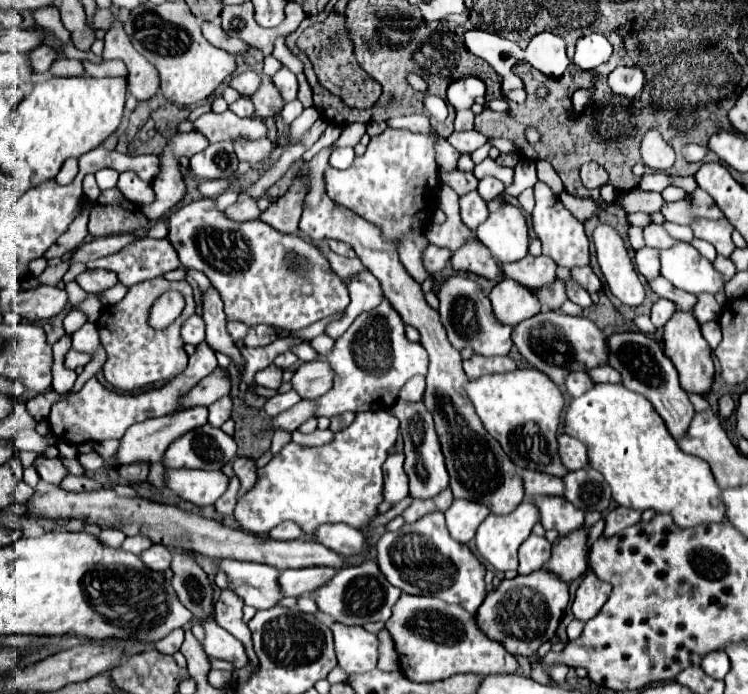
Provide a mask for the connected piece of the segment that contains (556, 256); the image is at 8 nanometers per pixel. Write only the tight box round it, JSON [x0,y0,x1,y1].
[533,181,589,265]

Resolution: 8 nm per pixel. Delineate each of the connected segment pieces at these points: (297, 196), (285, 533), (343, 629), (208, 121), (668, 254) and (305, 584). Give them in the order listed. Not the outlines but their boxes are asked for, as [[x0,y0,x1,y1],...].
[[259,177,307,233],[271,521,301,539],[331,623,379,673],[193,111,267,143],[659,243,723,295],[279,567,335,597]]

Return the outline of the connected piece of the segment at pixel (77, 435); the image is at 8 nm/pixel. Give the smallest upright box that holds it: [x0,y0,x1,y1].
[47,341,217,445]

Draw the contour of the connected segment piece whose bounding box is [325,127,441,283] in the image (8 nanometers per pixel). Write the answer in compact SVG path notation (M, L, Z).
M387 127L381 135L369 141L365 155L355 157L349 169L339 171L329 167L325 171L325 191L335 203L381 227L385 237L399 239L401 263L417 283L423 283L429 277L421 263L421 253L429 245L425 239L425 221L429 221L435 211L437 193L441 187L435 165L435 143L435 135Z

